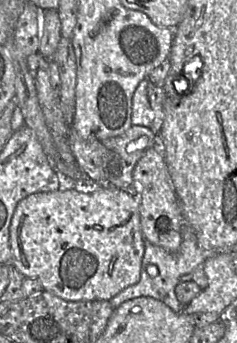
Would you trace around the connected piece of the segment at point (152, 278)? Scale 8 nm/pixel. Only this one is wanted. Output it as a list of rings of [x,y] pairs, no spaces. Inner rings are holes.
[[[182,220],[181,223],[180,234],[182,241],[176,252],[168,252],[159,246],[151,244],[145,239],[140,279],[136,284],[123,289],[109,300],[114,309],[123,302],[134,298],[152,297],[162,301],[176,312],[182,311],[184,305],[178,301],[175,295],[175,287],[180,282],[180,277],[191,273],[197,267],[202,267],[205,260],[214,255],[214,253],[212,251],[205,251],[198,246],[192,227],[184,220]]]

